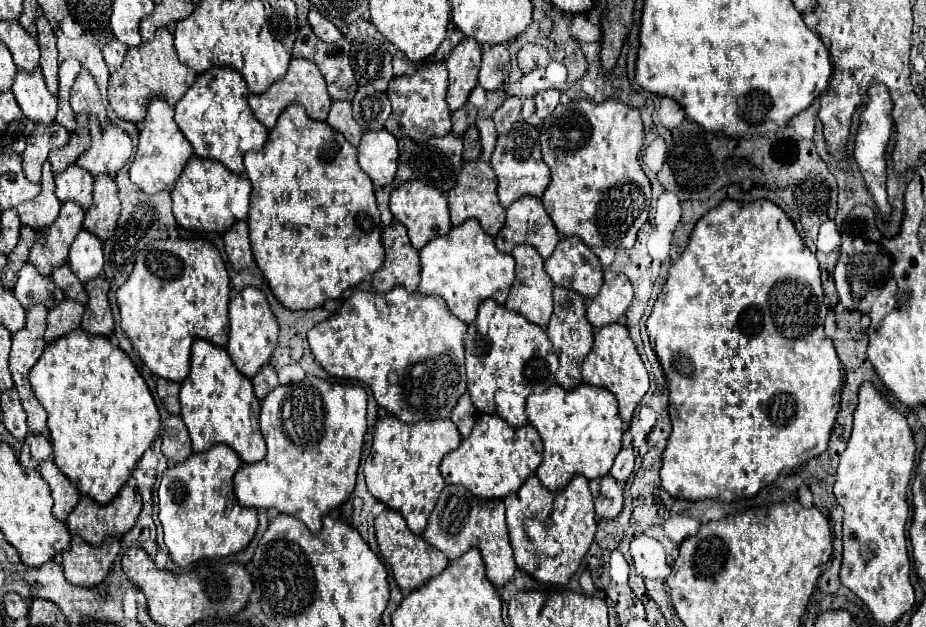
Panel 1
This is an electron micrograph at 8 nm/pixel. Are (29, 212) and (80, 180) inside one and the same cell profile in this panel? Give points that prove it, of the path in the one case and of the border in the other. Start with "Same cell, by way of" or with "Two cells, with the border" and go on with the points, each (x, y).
Two cells, with the border (54, 175), (54, 183), (56, 186), (55, 196), (57, 196), (57, 198), (59, 198), (59, 200), (62, 203)

